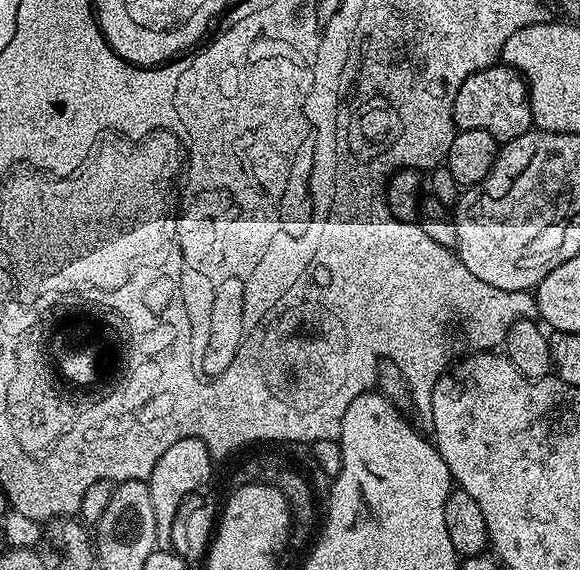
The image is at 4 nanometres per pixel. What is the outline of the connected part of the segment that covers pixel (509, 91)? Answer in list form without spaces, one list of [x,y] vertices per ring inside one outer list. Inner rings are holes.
[[[498,63],[471,75],[459,87],[453,104],[453,122],[458,130],[487,131],[498,143],[515,139],[529,132],[533,125],[533,112],[529,106],[529,91],[524,77],[509,65]]]

